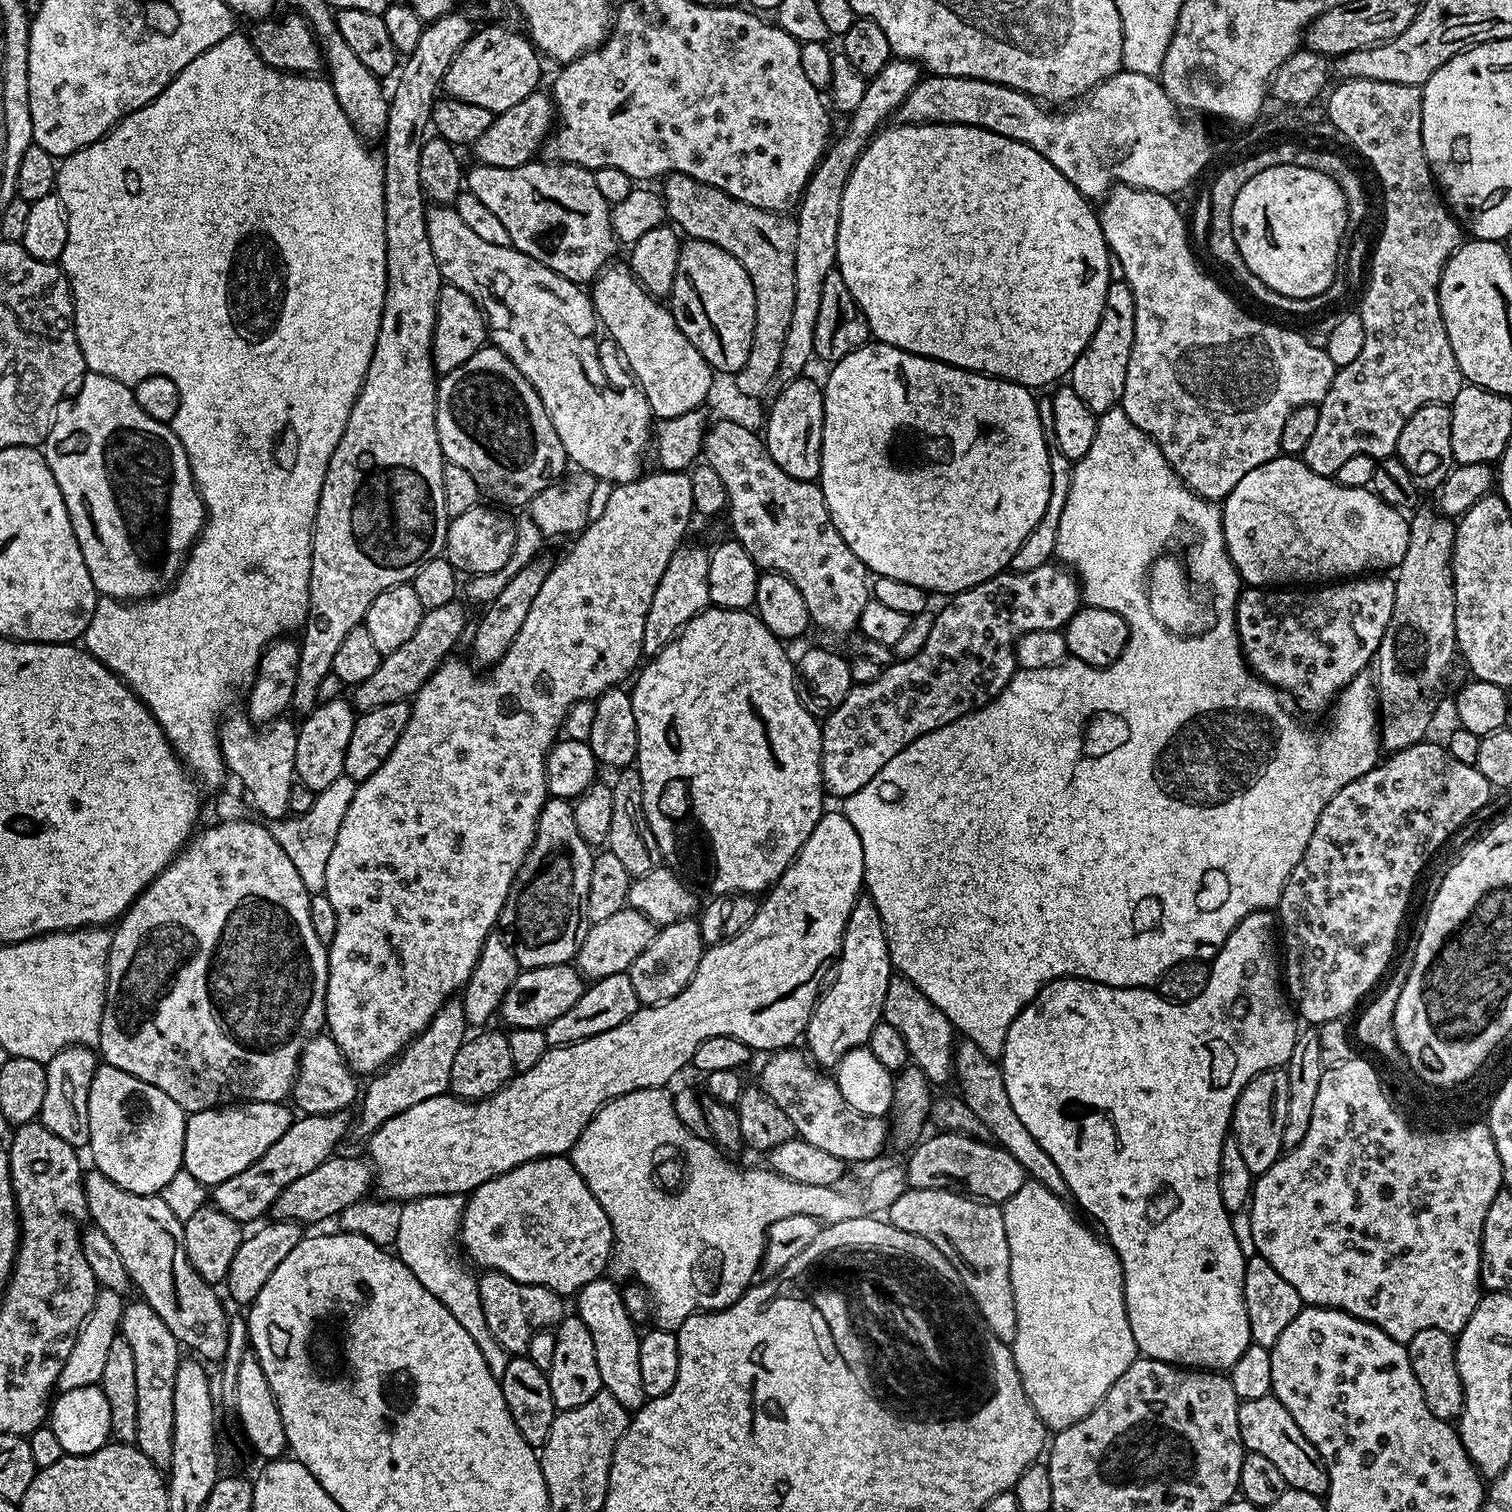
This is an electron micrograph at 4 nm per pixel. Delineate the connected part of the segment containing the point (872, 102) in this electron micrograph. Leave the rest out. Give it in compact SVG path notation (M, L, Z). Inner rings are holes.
M893 58L878 74L868 80L862 102L847 117L848 133L829 143L816 164L800 203L794 212L798 226L798 242L794 249L794 311L790 313L790 330L782 346L782 362L778 362L775 383L783 386L801 379L804 367L814 360L814 326L818 326L818 309L822 303L822 282L836 268L838 254L838 222L842 212L842 190L868 141L885 127L888 115L895 113L922 78L922 69L914 60Z

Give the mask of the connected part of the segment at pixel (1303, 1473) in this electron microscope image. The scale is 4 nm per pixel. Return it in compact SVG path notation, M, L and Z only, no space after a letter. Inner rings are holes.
M1274 1395L1262 1398L1242 1400L1238 1406L1238 1430L1242 1434L1242 1442L1247 1451L1254 1454L1266 1454L1270 1462L1286 1478L1289 1488L1297 1488L1306 1494L1323 1497L1328 1491L1328 1472L1324 1468L1324 1459L1314 1450L1314 1446L1298 1430L1298 1422L1290 1418L1290 1410L1278 1402Z

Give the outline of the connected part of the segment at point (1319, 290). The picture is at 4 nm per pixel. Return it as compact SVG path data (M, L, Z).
M1301 164L1276 165L1250 178L1242 190L1238 190L1238 198L1234 198L1232 211L1232 229L1234 242L1238 242L1238 254L1242 254L1242 262L1272 292L1289 296L1295 300L1305 300L1321 296L1326 289L1333 287L1332 279L1336 276L1336 259L1341 259L1340 239L1348 228L1348 211L1342 190L1338 190L1338 182L1334 178L1326 178L1318 170L1303 168Z

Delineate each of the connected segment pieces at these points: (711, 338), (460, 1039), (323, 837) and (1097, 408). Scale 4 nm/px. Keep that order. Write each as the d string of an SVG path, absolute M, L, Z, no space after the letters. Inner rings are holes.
M685 239L680 245L671 300L670 311L682 334L690 338L709 368L717 373L735 374L739 368L746 366L746 358L750 358L750 346L754 338L754 286L750 286L750 274L746 274L742 262L738 262L734 254L726 254L722 246L714 246L705 240Z
M456 998L446 1001L438 1014L434 1014L426 1030L419 1032L387 1068L381 1068L369 1079L372 1081L365 1092L363 1089L362 1099L358 1104L360 1113L354 1116L350 1124L351 1139L367 1141L382 1125L390 1122L390 1118L402 1114L402 1110L410 1110L410 1106L418 1106L418 1102L426 1102L426 1098L445 1095L449 1091L454 1058L469 1032L470 1025L463 1003Z
M339 776L326 793L327 799L332 799L332 804L317 802L310 806L306 815L299 817L300 832L304 836L276 836L278 846L282 846L282 850L286 850L286 858L294 862L294 870L298 870L298 878L302 878L302 886L306 886L309 894L323 893L326 886L326 862L330 862L334 838L338 838L338 829L342 827L342 818L346 818L346 809L354 799L356 786L357 781L349 776Z
M1116 278L1106 290L1106 302L1102 306L1102 318L1098 318L1098 330L1090 338L1086 350L1078 354L1070 373L1070 386L1086 406L1097 414L1117 407L1123 401L1126 390L1126 366L1130 366L1130 350L1134 346L1134 294L1124 279Z

